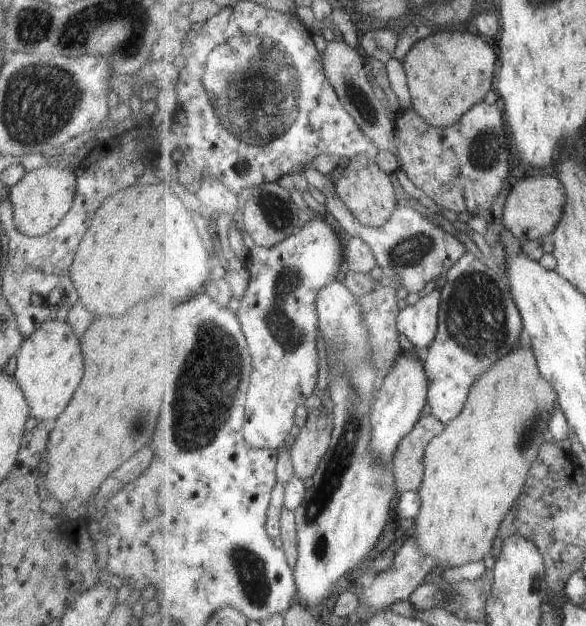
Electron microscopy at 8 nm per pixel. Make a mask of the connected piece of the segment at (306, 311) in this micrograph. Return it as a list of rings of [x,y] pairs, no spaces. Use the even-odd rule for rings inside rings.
[[[319,214],[307,222],[299,232],[281,241],[277,246],[264,247],[256,244],[250,250],[250,256],[244,260],[252,277],[249,288],[241,300],[238,315],[254,358],[244,433],[248,442],[257,448],[281,450],[283,443],[294,429],[295,414],[299,406],[303,406],[307,397],[315,394],[321,382],[319,348],[317,348],[321,322],[317,301],[321,289],[337,282],[341,270],[347,269],[347,238],[329,214],[327,216]]]

